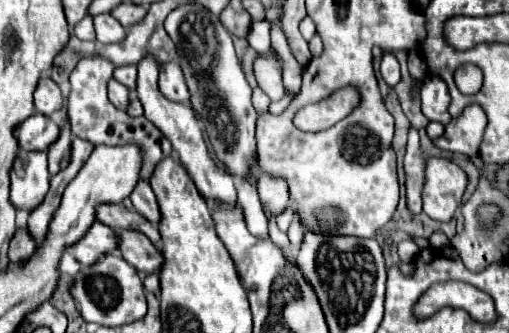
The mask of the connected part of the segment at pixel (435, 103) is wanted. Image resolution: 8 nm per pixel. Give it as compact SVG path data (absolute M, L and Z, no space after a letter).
M426 75L422 81L422 89L420 89L420 99L422 99L422 113L430 119L430 121L438 121L438 123L448 123L452 117L448 115L448 103L450 103L450 95L448 95L448 87L444 85L444 81L436 75Z

